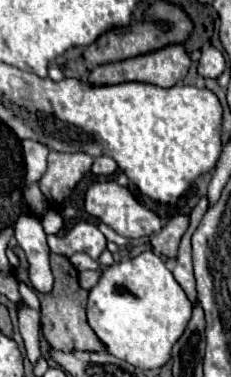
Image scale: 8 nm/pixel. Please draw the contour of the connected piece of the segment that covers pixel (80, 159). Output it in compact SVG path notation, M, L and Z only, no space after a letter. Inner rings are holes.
M49 154L49 168L39 182L41 192L53 202L63 202L73 192L75 184L91 168L93 158L87 154Z

